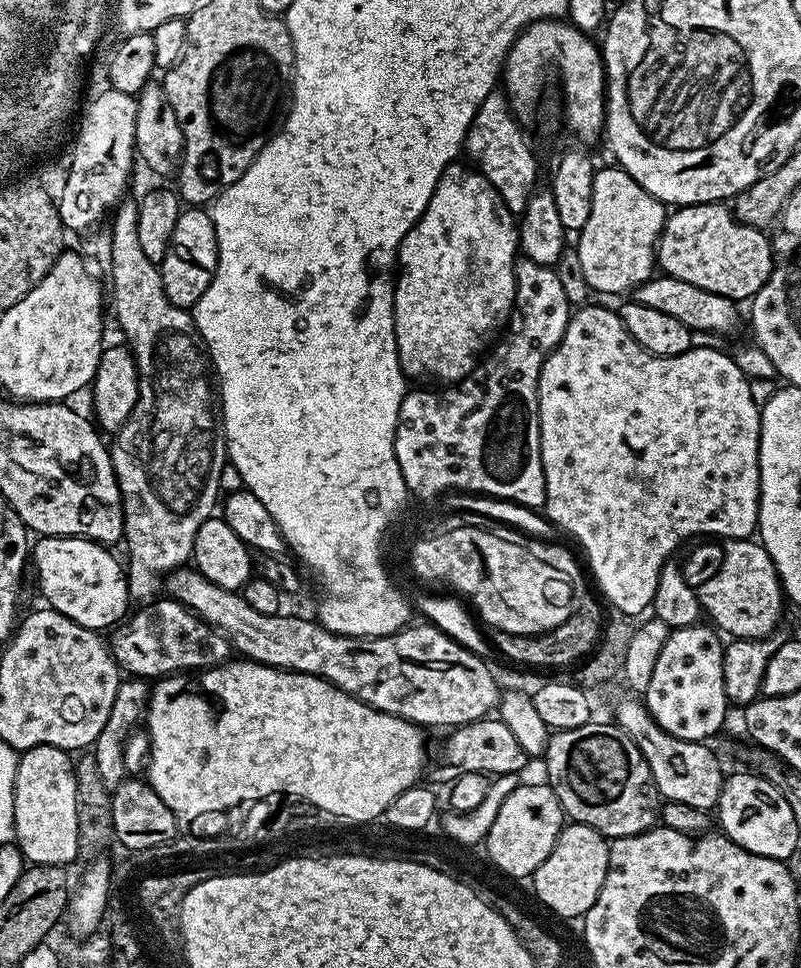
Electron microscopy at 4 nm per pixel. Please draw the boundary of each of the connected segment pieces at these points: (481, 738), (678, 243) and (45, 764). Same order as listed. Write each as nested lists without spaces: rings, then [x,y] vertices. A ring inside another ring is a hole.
[[[499,718],[471,720],[451,729],[448,741],[440,748],[440,765],[433,770],[436,780],[451,782],[461,772],[482,772],[489,777],[505,776],[506,774],[523,773],[523,768],[530,764],[530,758],[522,746],[518,746],[514,734]]]
[[[727,203],[685,204],[667,213],[660,242],[656,245],[656,263],[665,276],[682,278],[682,282],[690,282],[690,286],[710,290],[733,302],[748,302],[762,290],[762,286],[766,286],[772,273],[772,241],[764,235],[761,229],[736,219]]]
[[[43,744],[37,748],[29,748],[20,756],[14,786],[14,826],[16,827],[15,843],[19,847],[20,855],[29,865],[68,866],[72,859],[80,856],[78,814],[76,813],[76,773],[73,757],[64,749]]]

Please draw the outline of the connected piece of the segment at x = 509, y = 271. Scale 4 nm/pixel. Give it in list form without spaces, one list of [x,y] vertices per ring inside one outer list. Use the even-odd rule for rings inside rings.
[[[452,163],[444,171],[442,178],[438,178],[438,186],[434,186],[434,194],[430,198],[426,210],[400,244],[398,275],[394,280],[392,309],[394,310],[394,326],[396,327],[396,345],[398,346],[400,368],[404,371],[405,377],[408,378],[412,378],[412,376],[429,376],[432,380],[440,380],[432,382],[459,382],[463,380],[476,367],[482,353],[489,347],[490,341],[507,325],[508,318],[512,314],[512,303],[516,297],[517,221],[514,219],[514,213],[502,202],[498,190],[494,190],[494,186],[490,186],[488,179],[481,172],[476,171],[475,167],[469,166],[467,163],[464,163],[465,165],[460,163]]]

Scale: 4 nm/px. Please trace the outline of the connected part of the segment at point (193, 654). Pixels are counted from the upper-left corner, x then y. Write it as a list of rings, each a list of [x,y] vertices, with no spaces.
[[[160,598],[141,605],[136,611],[138,612],[131,613],[125,622],[118,624],[108,638],[109,651],[121,671],[127,675],[154,680],[179,672],[215,667],[225,663],[231,657],[232,647],[228,640],[219,631],[205,623],[197,614],[189,611],[174,599]]]

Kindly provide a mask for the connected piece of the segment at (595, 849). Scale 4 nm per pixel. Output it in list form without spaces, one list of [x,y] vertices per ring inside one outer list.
[[[565,823],[554,842],[554,850],[530,877],[537,898],[556,916],[583,918],[594,906],[602,882],[606,882],[608,846],[609,841],[598,830],[585,824]]]

